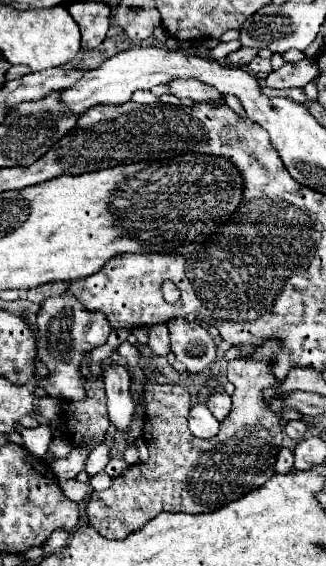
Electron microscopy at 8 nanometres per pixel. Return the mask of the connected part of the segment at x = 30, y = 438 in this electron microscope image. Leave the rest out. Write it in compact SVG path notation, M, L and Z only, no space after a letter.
M18 423L16 429L22 436L24 448L35 457L38 457L39 459L43 458L53 439L50 425L39 425L32 430L25 428Z

